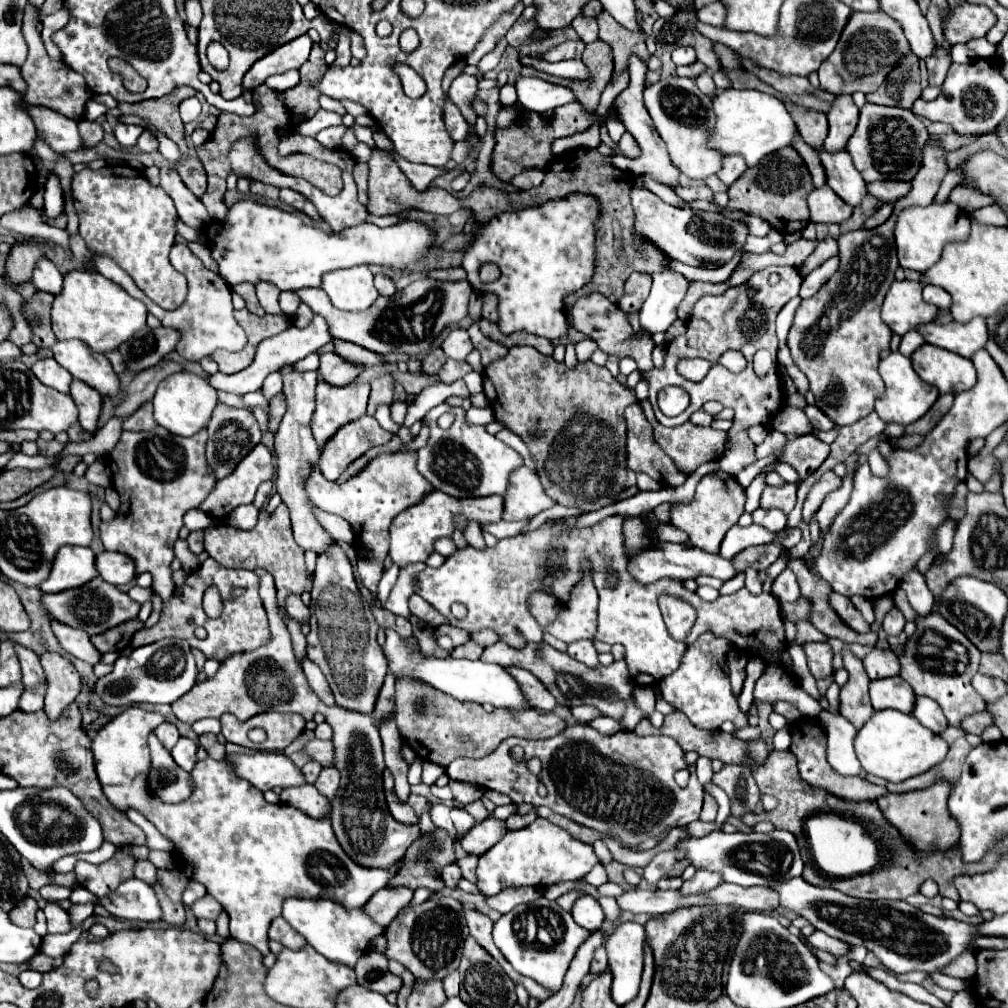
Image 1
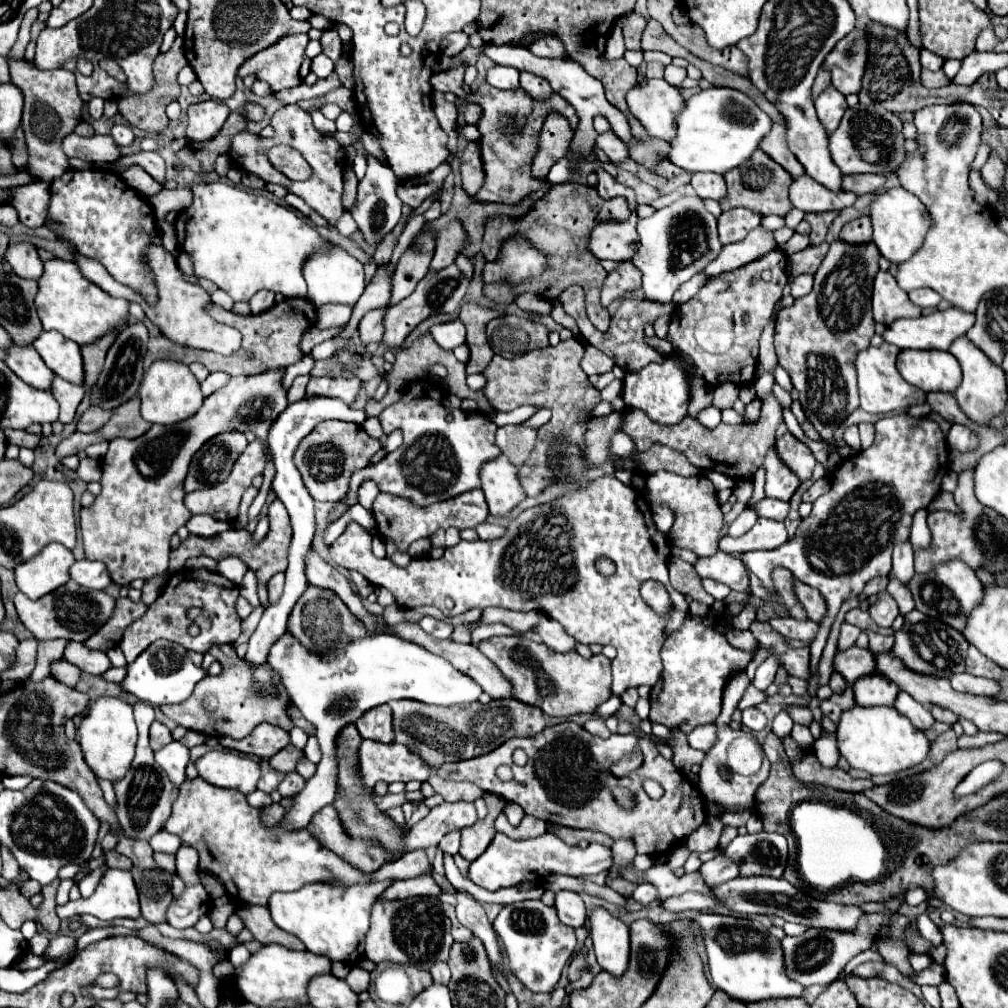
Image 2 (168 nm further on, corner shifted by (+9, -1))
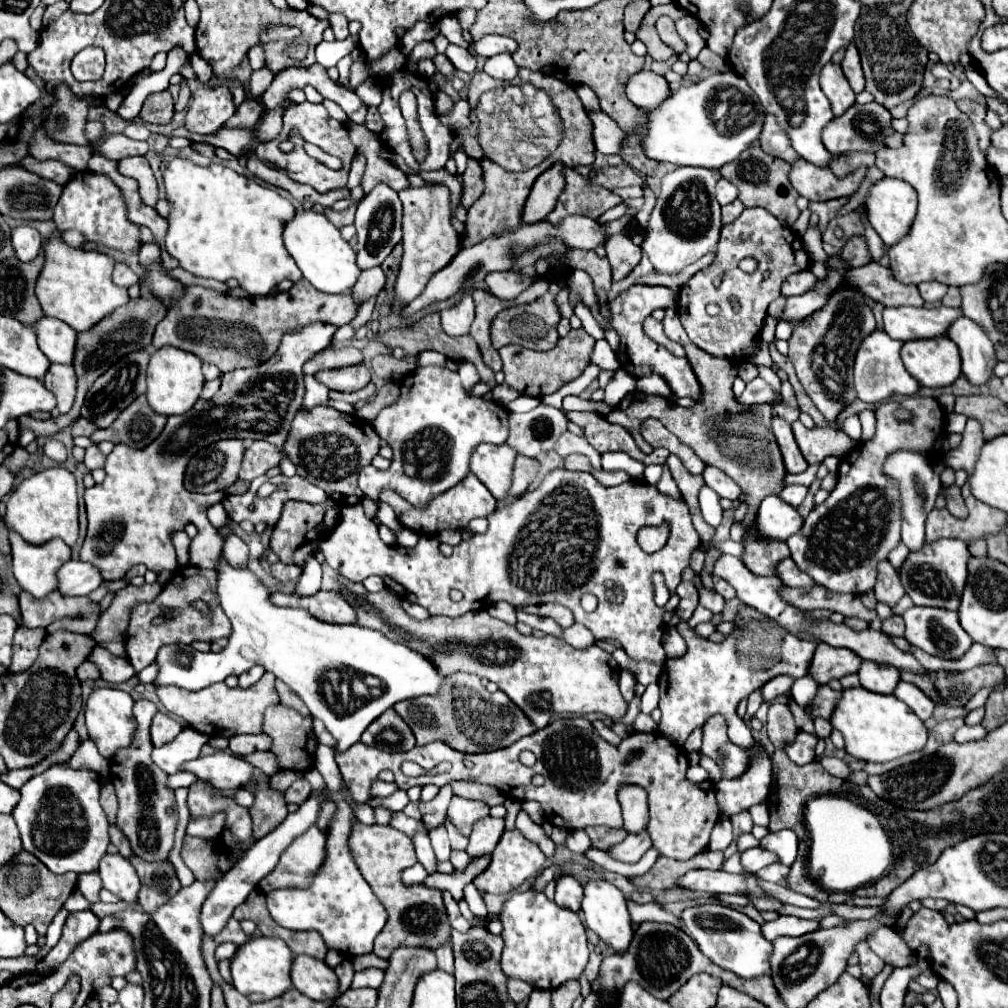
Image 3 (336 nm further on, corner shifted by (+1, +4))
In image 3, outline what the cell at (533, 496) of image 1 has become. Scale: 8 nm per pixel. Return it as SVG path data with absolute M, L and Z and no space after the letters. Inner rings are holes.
M481 444L471 452L471 472L499 502L507 498L515 456L515 450L507 444Z

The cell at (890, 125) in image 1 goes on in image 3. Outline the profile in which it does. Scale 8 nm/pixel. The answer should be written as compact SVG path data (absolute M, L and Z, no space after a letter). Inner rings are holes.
M871 102L871 104L853 104L845 114L833 118L825 130L823 130L823 144L825 148L833 154L833 156L839 156L843 152L849 152L849 150L867 150L867 152L877 152L881 142L883 142L883 136L889 136L893 134L893 128L889 126L891 122L891 114L887 108L879 106L877 102Z

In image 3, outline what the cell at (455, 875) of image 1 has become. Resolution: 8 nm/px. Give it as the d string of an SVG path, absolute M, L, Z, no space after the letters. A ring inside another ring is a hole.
M443 826L431 828L429 836L431 836L431 844L433 844L433 852L435 852L437 860L449 860L451 846L449 846L449 838L447 838L447 830L443 830Z

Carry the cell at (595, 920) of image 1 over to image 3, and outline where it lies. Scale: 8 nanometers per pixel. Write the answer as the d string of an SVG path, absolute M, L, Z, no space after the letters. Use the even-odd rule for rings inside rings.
M561 876L555 886L555 904L579 912L583 900L583 886L573 876Z

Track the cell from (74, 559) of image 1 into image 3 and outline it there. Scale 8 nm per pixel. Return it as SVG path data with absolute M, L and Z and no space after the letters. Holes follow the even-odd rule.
M11 528L9 542L13 554L13 576L19 586L35 598L45 598L53 592L55 570L71 560L71 548L63 540L49 540L39 546L29 544Z

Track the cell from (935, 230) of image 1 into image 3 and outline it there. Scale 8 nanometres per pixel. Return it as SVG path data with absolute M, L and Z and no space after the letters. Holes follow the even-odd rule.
M885 176L869 188L865 208L871 226L877 230L885 246L893 246L907 234L915 220L917 194L911 184Z

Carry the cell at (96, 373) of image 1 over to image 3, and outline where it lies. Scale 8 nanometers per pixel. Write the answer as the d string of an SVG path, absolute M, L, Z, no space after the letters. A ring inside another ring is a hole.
M43 316L35 322L33 330L37 334L39 348L49 358L49 362L73 364L77 332L71 326L67 326L57 318Z

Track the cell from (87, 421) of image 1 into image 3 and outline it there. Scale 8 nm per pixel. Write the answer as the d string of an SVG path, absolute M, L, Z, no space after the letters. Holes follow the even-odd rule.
M51 364L45 378L43 378L43 386L47 386L47 390L51 390L55 394L57 410L61 414L71 410L73 400L75 400L75 386L77 386L73 366Z

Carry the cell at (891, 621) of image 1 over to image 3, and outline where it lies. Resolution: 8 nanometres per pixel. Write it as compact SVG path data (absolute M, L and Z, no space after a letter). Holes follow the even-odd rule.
M879 560L879 566L877 566L877 582L875 582L875 598L879 602L885 602L889 606L897 604L899 598L905 594L901 582L899 582L899 576L897 576L897 570L891 566L889 560Z

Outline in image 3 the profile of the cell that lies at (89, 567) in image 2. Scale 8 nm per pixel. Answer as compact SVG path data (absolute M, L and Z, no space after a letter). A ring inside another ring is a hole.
M69 560L57 570L57 590L63 596L87 596L99 588L101 580L95 566L79 560Z

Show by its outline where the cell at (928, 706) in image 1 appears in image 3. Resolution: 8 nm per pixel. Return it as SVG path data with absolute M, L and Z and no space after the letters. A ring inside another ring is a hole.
M901 680L901 682L897 684L897 688L893 690L893 696L897 696L899 700L903 700L921 720L931 718L935 704L933 704L933 700L927 698L915 684L907 684L907 682Z

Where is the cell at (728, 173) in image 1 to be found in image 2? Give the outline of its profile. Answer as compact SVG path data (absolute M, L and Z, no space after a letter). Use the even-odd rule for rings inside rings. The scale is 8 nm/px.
M695 173L691 185L699 197L711 197L719 201L727 193L727 185L721 173Z

